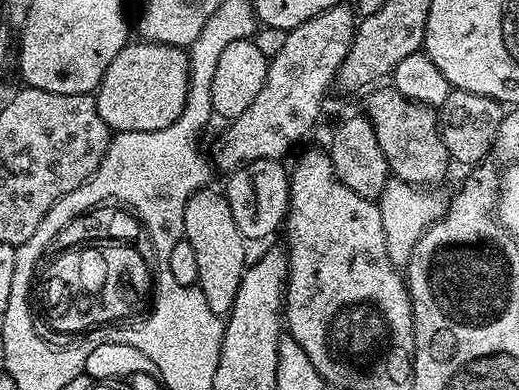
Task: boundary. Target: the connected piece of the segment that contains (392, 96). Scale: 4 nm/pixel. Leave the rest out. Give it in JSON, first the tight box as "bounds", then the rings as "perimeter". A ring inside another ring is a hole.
{"bounds":[366,85,450,189],"perimeter":[[[385,85],[381,91],[373,90],[368,99],[366,114],[368,120],[374,125],[374,131],[378,137],[378,145],[382,145],[382,153],[388,162],[389,172],[401,183],[413,183],[415,187],[432,189],[435,183],[440,183],[448,175],[450,158],[443,137],[440,135],[438,115],[433,108],[424,103],[415,103],[413,99],[407,99],[402,93],[398,93],[391,86]]]}

